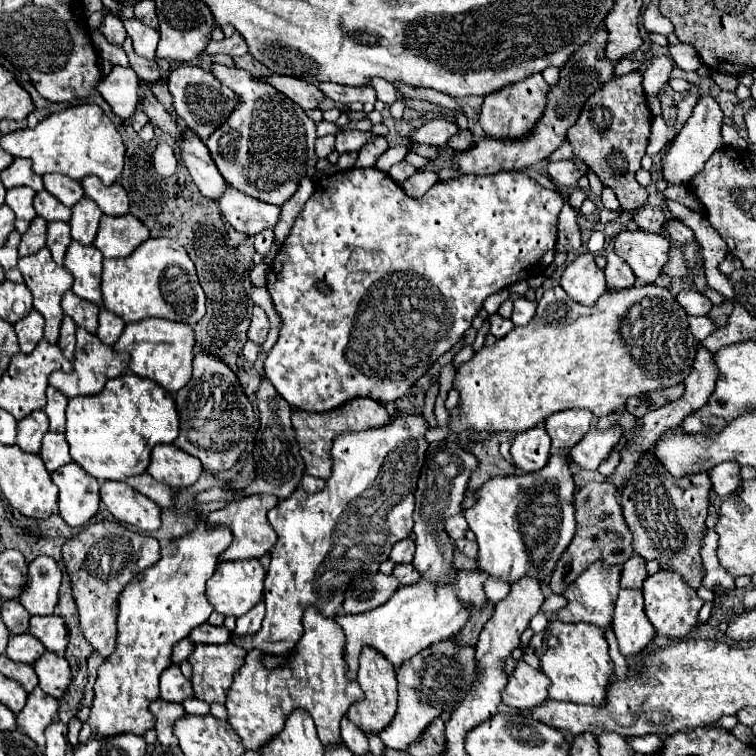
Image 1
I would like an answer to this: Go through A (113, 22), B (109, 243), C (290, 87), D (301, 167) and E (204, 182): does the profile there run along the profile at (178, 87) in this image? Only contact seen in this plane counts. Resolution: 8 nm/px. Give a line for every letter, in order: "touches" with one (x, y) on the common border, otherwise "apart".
A: apart
B: apart
C: apart
D: touches (232, 108)
E: touches (196, 135)

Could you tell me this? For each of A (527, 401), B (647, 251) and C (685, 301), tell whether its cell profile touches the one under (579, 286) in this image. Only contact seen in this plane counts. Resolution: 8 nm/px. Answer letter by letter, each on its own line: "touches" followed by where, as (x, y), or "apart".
A: touches (576, 300)
B: apart
C: apart

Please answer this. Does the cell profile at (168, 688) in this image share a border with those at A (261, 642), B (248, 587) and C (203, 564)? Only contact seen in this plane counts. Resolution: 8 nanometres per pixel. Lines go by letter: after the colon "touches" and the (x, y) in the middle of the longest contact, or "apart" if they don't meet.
A: apart
B: apart
C: touches (159, 679)

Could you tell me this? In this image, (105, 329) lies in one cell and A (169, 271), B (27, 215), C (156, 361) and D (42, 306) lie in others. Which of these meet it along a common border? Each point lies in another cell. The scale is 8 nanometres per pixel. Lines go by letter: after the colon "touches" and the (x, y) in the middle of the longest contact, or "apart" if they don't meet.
A: touches (115, 314)
B: apart
C: touches (119, 335)
D: apart

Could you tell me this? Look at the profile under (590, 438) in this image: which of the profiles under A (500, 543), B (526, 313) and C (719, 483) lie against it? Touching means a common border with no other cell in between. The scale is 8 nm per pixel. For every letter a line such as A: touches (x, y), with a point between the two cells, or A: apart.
A: touches (568, 456)
B: apart
C: apart

